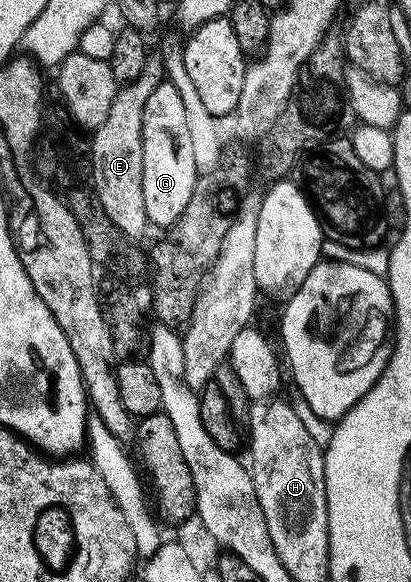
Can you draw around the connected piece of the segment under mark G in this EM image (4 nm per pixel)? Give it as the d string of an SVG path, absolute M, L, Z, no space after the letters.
M163 82L147 98L147 106L143 110L143 202L145 203L145 214L150 225L158 224L161 230L168 229L169 225L175 223L179 214L187 206L187 202L195 194L199 175L195 166L195 158L189 154L183 154L187 148L183 100L177 87L171 83Z

